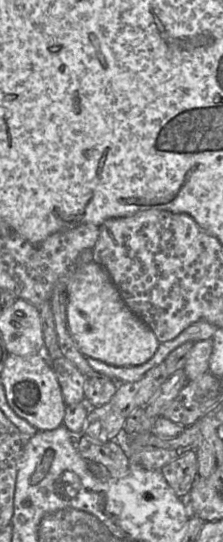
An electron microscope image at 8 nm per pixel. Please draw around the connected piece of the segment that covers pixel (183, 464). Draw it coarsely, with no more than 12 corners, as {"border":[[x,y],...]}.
{"border":[[195,451],[160,472],[176,496],[190,494],[198,477]]}

